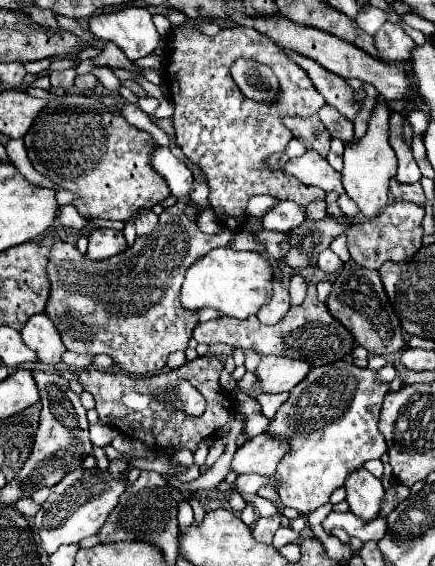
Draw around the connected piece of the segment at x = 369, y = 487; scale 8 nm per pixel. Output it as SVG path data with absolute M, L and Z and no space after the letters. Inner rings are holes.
M366 468L350 474L346 480L346 500L350 510L364 522L370 522L380 516L380 504L384 498L384 488L380 478L372 476Z

